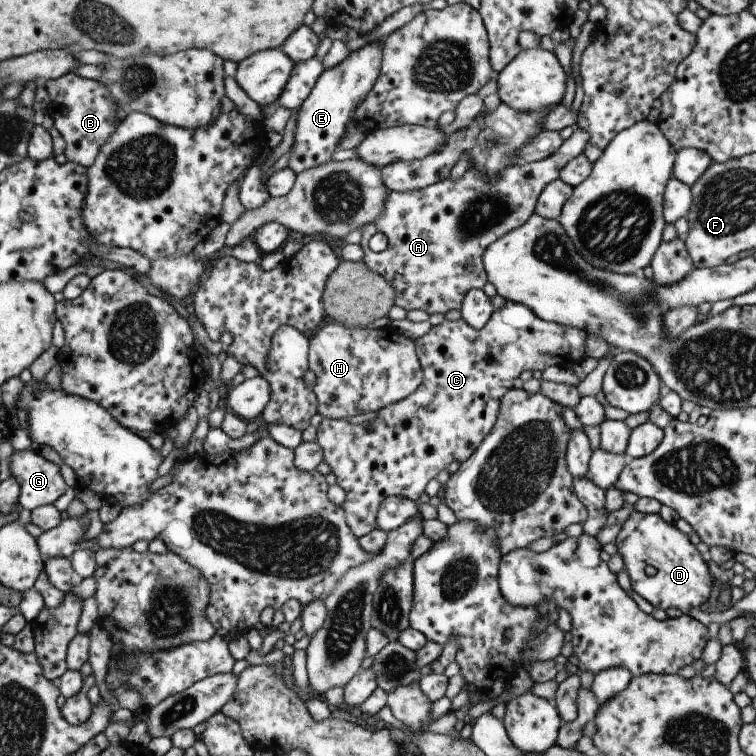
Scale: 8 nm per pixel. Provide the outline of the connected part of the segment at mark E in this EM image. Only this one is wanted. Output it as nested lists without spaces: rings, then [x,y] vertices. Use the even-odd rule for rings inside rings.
[[[375,41],[351,51],[338,65],[326,68],[318,77],[309,96],[297,108],[293,142],[289,147],[287,168],[293,174],[321,166],[331,159],[338,144],[352,123],[355,110],[371,91],[373,82],[379,76],[382,61],[382,47]]]

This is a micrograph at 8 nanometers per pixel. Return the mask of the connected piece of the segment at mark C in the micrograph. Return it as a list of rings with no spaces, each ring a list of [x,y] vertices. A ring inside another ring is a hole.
[[[506,301],[479,329],[471,328],[461,318],[454,322],[444,320],[414,340],[415,356],[422,369],[421,384],[403,400],[375,411],[370,431],[361,423],[353,425],[347,419],[323,417],[316,428],[317,444],[321,447],[325,464],[335,476],[335,484],[345,492],[341,508],[345,524],[353,536],[359,538],[375,529],[375,512],[384,498],[401,496],[416,502],[437,472],[453,461],[462,463],[467,460],[493,428],[499,398],[512,388],[513,380],[523,370],[542,372],[549,365],[565,367],[578,363],[585,356],[585,338],[586,334],[577,328],[543,321],[523,304]],[[485,356],[489,356],[489,362],[483,361]]]

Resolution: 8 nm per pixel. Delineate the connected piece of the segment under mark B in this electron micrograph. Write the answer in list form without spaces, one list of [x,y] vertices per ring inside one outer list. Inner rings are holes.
[[[69,71],[56,79],[49,79],[43,83],[48,92],[49,103],[47,114],[52,118],[54,127],[65,142],[65,149],[61,160],[88,167],[93,164],[98,150],[109,140],[112,132],[124,119],[116,115],[112,96],[99,81],[88,79]]]

